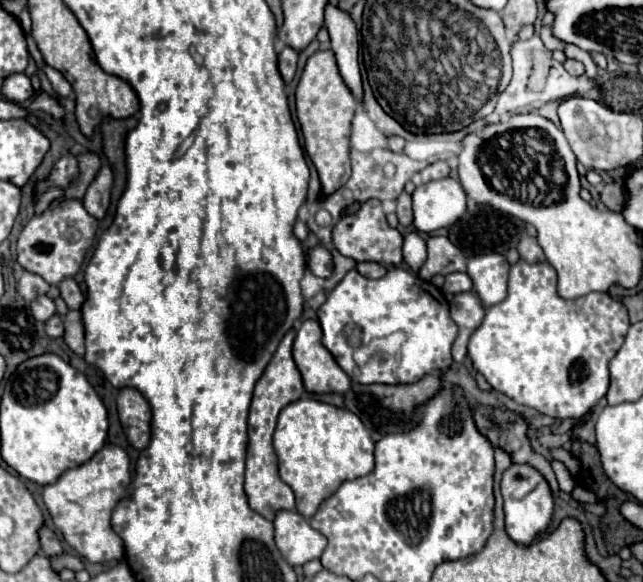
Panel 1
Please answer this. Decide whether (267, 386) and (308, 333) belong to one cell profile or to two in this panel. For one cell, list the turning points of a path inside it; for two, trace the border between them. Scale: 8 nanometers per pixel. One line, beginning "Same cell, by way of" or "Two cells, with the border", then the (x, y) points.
Two cells, with the border (296, 330), (295, 339), (293, 340), (292, 345), (292, 355), (293, 360), (295, 361), (295, 364), (297, 365), (299, 372), (301, 373), (306, 394)

